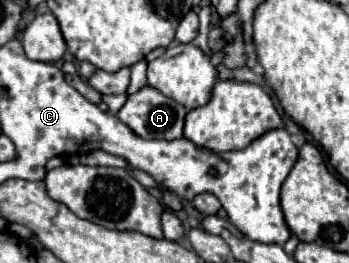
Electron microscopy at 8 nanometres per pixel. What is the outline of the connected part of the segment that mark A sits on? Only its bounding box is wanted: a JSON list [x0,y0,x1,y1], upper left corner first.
[118,85,188,139]

